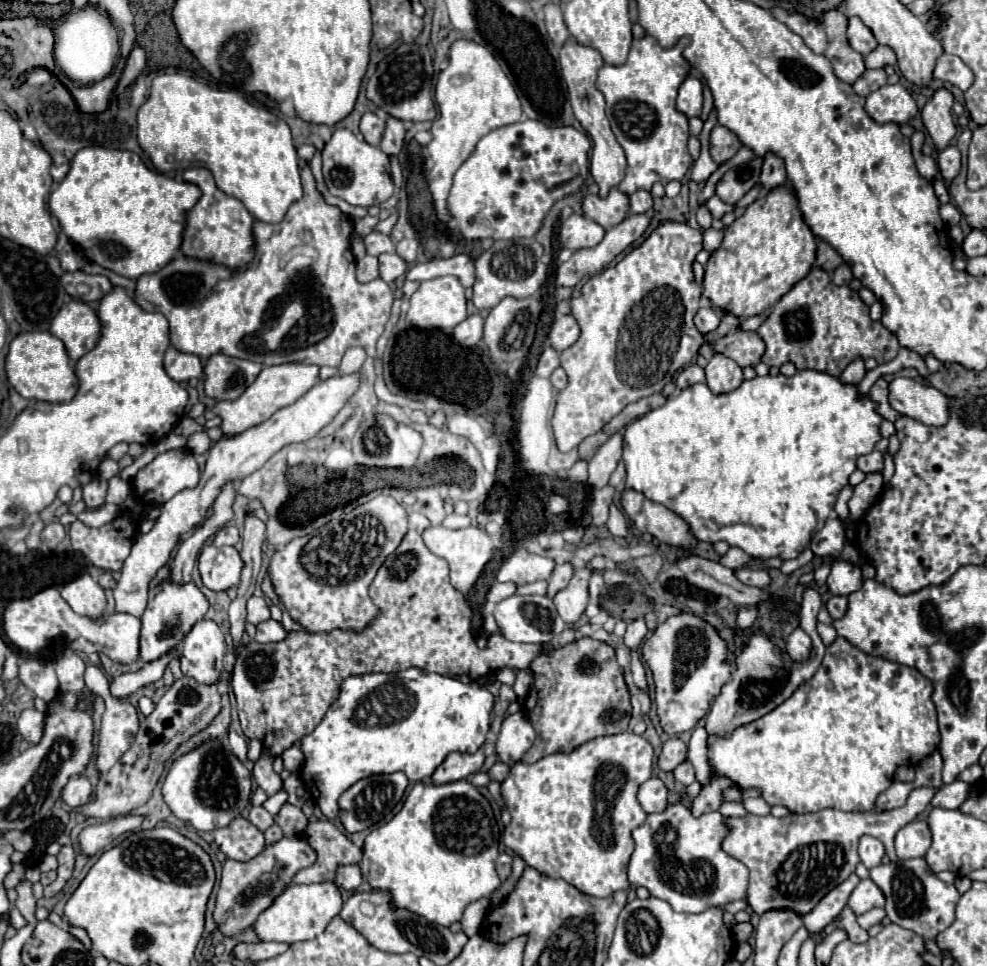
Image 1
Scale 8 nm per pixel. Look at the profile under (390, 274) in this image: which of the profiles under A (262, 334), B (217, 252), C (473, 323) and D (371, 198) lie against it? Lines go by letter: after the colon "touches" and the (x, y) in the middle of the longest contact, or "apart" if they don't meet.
A: touches (385, 282)
B: apart
C: apart
D: apart

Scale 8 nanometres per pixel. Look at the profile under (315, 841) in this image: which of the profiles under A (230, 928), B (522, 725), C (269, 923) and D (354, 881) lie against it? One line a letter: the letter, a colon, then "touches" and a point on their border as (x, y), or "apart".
A: touches (311, 864)
B: apart
C: touches (312, 883)
D: touches (340, 865)

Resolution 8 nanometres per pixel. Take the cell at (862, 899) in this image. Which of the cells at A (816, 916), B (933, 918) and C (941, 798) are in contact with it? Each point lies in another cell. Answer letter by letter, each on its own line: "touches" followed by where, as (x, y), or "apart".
A: touches (851, 892)
B: touches (880, 890)
C: apart

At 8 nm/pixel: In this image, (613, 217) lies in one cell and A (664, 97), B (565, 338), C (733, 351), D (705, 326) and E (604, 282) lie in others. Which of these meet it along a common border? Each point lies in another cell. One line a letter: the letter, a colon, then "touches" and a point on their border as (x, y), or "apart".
A: touches (621, 192)
B: apart
C: apart
D: apart
E: apart

